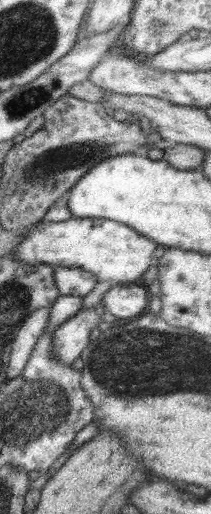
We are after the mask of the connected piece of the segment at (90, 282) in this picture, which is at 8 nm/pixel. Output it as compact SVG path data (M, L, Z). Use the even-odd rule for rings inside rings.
M56 267L54 284L59 296L83 298L83 296L95 292L98 281L93 274L77 267Z

